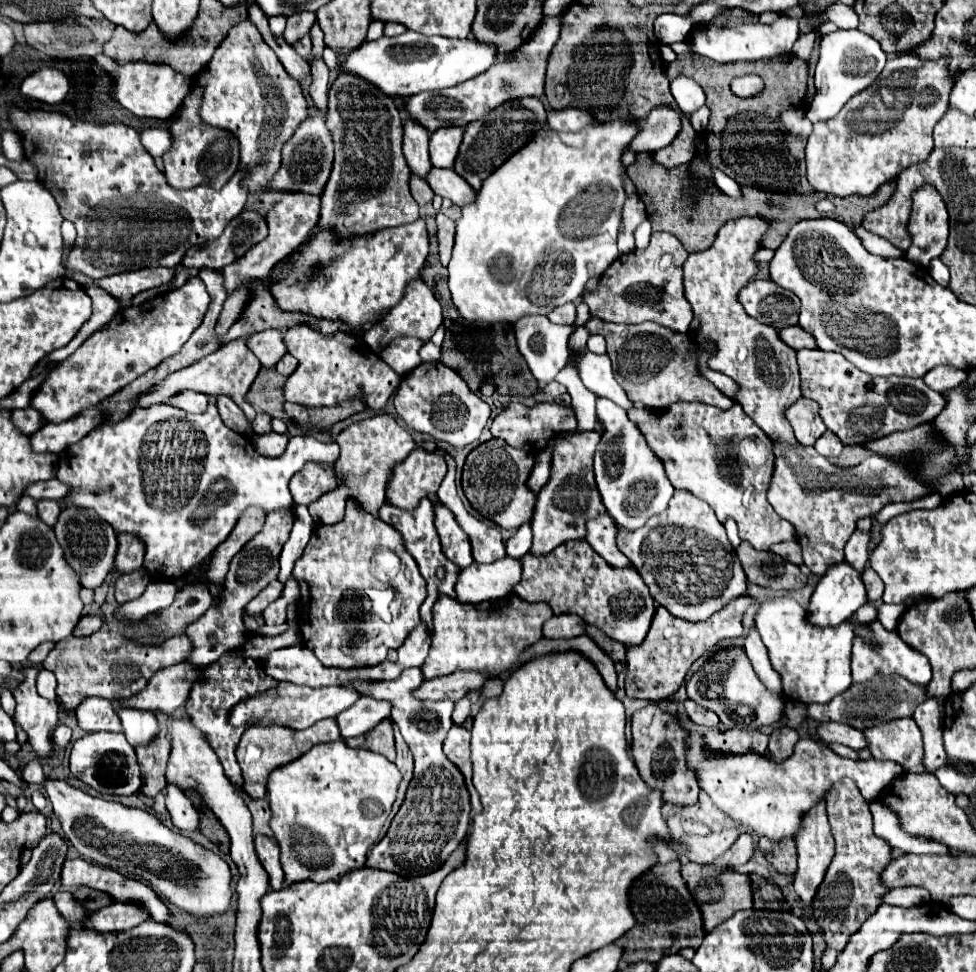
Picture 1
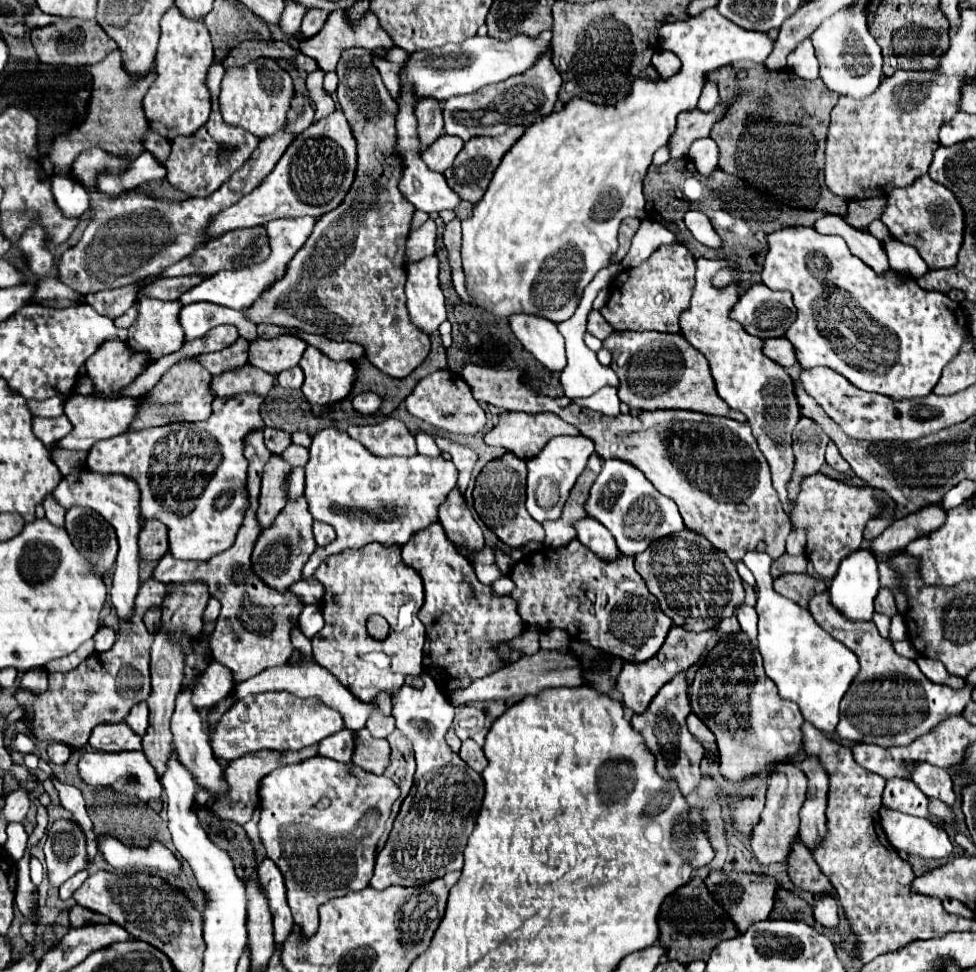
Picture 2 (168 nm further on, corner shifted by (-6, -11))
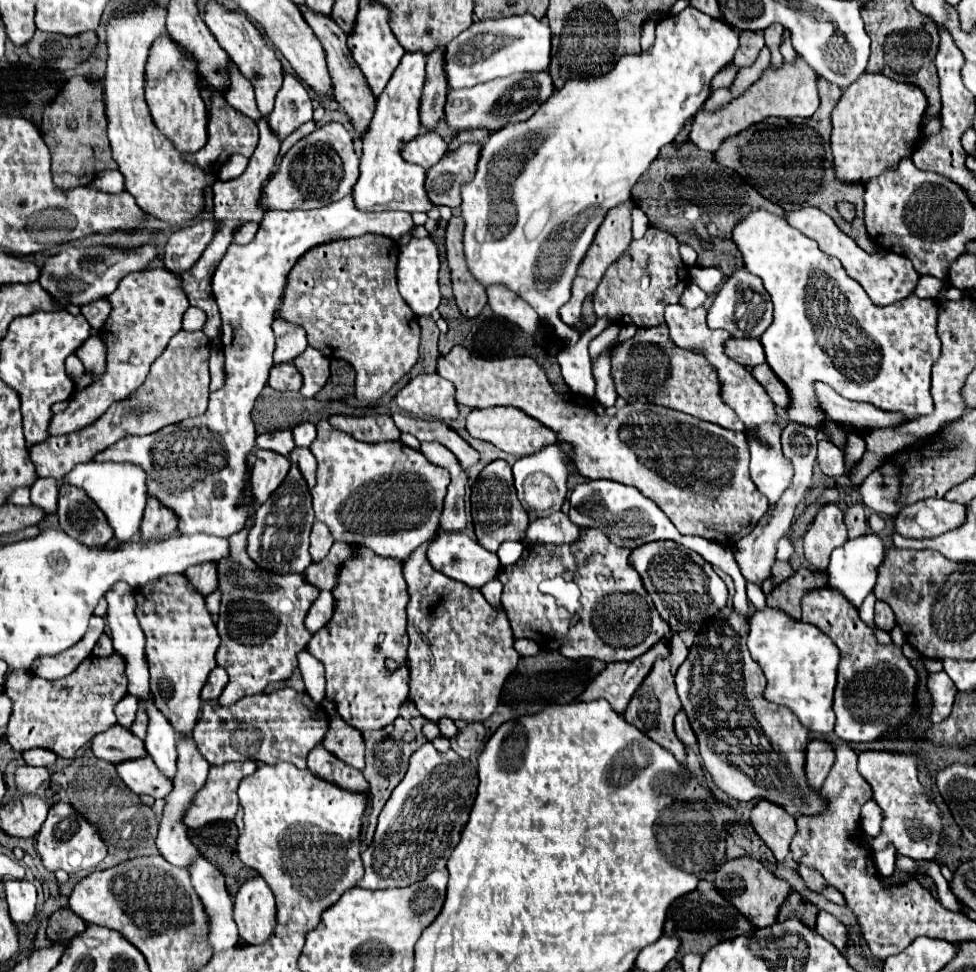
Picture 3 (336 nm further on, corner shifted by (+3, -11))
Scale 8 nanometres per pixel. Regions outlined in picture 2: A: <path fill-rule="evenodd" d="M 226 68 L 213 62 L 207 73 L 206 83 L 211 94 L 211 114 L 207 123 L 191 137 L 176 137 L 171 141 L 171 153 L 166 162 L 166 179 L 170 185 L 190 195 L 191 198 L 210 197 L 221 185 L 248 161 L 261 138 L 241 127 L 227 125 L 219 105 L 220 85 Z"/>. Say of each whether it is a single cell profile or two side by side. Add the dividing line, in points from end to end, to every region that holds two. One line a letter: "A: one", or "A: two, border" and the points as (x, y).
A: one

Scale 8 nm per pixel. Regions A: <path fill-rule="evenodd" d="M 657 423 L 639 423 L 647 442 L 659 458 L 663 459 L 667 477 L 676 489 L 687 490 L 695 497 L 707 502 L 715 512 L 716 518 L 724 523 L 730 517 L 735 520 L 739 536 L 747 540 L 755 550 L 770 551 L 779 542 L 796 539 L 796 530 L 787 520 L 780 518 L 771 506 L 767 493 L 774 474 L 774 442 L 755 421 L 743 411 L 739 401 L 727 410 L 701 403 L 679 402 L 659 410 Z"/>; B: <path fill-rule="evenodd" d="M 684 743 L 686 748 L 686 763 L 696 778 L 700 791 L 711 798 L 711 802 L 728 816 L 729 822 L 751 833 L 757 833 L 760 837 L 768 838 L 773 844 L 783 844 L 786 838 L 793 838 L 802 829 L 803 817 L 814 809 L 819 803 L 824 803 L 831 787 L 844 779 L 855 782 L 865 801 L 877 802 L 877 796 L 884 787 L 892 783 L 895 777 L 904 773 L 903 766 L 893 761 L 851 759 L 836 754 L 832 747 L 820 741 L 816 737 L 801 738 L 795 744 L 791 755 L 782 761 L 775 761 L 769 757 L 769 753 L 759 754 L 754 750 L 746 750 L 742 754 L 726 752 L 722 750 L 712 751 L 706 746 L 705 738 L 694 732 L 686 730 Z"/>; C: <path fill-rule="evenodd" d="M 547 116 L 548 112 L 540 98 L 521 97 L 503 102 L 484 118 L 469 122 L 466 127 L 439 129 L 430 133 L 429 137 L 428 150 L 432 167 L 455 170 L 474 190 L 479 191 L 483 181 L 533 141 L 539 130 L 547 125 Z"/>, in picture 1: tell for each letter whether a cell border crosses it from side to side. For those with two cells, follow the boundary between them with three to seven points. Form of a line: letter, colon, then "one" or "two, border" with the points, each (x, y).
A: one
B: one
C: two, border (464, 127), (458, 154), (452, 165), (453, 168)

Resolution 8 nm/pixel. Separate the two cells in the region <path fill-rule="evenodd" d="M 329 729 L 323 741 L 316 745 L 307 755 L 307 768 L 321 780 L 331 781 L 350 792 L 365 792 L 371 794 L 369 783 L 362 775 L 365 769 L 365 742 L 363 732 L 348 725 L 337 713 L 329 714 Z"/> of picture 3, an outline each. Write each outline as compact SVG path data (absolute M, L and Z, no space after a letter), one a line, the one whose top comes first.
M337 713L329 714L329 729L322 745L333 756L362 772L365 769L365 742L363 732L348 725Z
M316 745L307 755L307 768L314 772L321 780L331 781L343 789L350 789L350 792L365 792L371 794L369 783L361 771L349 767L333 753L327 751L322 745Z

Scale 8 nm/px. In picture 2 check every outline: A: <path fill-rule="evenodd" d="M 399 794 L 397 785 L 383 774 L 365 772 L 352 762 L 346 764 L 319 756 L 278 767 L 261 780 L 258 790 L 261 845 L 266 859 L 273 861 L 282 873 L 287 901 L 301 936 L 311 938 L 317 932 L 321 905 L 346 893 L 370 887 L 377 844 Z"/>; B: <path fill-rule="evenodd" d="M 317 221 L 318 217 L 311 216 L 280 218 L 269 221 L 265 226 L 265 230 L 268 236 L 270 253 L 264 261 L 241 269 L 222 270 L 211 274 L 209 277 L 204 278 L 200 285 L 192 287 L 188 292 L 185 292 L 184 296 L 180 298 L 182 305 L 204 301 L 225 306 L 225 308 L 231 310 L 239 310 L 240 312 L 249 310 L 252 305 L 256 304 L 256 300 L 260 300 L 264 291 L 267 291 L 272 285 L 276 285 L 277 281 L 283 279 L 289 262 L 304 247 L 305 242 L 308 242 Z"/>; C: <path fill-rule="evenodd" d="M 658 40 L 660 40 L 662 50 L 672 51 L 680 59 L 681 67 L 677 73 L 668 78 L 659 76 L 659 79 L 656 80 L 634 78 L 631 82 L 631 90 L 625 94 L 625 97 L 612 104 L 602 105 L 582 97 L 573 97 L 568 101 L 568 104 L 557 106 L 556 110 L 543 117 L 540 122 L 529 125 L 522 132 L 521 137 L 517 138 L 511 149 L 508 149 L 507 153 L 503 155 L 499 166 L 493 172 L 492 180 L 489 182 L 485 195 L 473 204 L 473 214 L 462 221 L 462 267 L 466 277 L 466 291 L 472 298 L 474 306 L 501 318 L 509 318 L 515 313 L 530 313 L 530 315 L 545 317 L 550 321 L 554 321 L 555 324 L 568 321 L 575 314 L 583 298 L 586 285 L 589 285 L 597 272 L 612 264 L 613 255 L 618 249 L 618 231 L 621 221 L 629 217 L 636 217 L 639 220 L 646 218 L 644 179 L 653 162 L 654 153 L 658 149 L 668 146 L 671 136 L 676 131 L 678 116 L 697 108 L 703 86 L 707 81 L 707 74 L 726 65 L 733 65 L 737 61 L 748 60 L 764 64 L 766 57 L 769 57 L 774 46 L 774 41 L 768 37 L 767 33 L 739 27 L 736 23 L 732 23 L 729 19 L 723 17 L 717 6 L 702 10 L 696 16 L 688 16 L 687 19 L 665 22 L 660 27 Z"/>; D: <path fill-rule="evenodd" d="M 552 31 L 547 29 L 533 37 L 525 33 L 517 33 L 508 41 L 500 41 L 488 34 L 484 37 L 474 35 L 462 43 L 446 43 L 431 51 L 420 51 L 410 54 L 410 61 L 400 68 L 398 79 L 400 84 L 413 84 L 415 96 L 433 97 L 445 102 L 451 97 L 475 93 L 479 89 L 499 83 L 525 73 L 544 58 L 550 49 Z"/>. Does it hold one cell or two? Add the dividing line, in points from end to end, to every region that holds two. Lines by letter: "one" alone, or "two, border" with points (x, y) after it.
A: one
B: one
C: one
D: one

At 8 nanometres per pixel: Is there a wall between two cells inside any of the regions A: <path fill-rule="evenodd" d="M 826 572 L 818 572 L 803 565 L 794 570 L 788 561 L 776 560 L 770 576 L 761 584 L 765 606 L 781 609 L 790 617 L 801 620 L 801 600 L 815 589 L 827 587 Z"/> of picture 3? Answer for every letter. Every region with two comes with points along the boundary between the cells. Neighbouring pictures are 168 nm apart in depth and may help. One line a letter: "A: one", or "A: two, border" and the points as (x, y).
A: two, border (795, 572), (780, 584), (777, 584), (765, 596)

